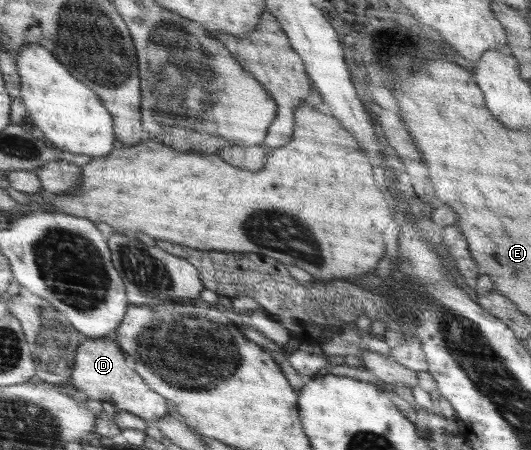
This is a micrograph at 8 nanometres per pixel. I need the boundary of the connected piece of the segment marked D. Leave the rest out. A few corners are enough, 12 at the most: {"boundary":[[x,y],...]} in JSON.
{"boundary":[[111,339],[80,343],[68,382],[150,425],[168,400]]}

